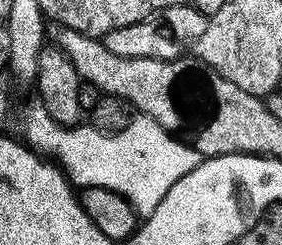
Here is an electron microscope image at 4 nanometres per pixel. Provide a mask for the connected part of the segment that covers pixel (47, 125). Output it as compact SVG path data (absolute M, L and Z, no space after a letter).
M39 102L21 116L20 139L30 148L44 154L61 165L70 184L78 189L87 186L107 186L115 194L123 194L137 212L138 217L147 218L167 198L167 190L183 178L199 163L197 149L192 143L176 140L168 128L159 126L149 117L138 115L129 123L127 130L114 136L106 136L92 126L69 127L60 125L47 114Z

